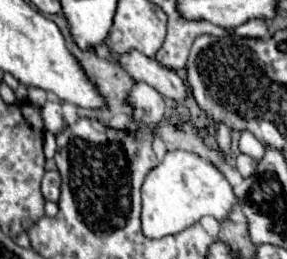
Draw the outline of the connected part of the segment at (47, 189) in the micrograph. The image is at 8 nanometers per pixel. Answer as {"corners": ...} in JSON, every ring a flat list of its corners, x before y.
{"corners":[[48,171,42,179,42,195,48,199,48,201,58,201,58,195,60,195,60,185,62,185,62,179,58,175,58,171]]}

